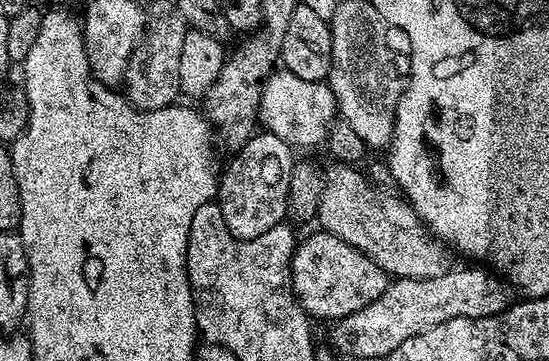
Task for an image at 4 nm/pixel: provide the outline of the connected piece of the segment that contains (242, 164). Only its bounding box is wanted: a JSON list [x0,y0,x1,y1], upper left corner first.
[216,131,295,241]

